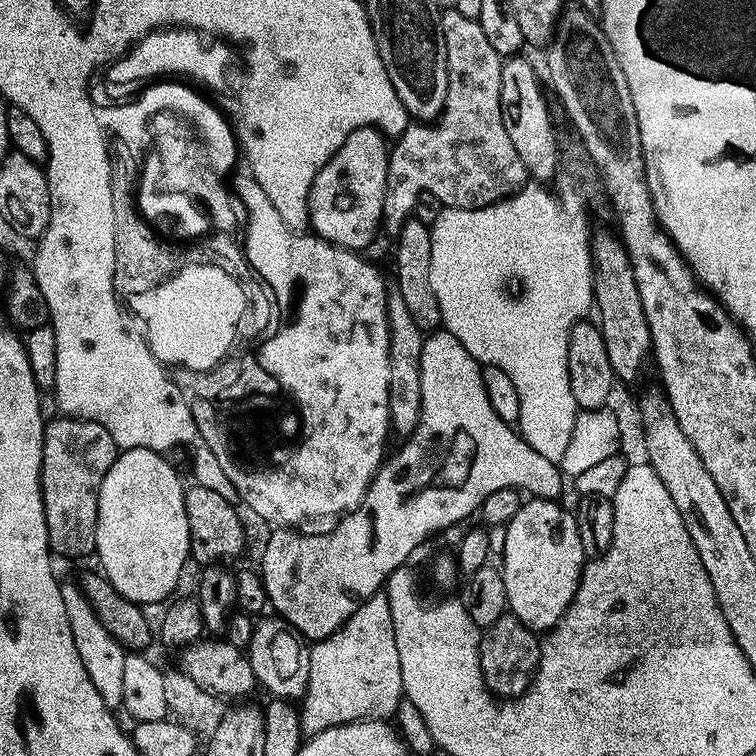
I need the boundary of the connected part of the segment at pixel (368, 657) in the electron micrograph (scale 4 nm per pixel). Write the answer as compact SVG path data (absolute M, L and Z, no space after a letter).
M377 594L362 604L354 618L330 639L321 640L312 648L310 686L300 712L303 735L311 738L331 728L365 720L391 721L405 700L402 658L398 658L390 602L387 595Z

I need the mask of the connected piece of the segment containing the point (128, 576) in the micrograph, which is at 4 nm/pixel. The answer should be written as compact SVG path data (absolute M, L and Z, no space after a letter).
M129 448L117 455L106 482L100 491L100 517L98 518L98 542L96 551L103 575L109 582L135 604L149 606L175 593L179 575L192 550L190 522L188 521L188 497L186 484L180 481L174 465L167 455L141 448Z

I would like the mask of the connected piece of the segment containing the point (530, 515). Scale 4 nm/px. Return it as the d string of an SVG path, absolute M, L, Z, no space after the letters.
M535 498L529 499L525 503L522 511L519 512L513 520L506 526L506 531L503 533L504 536L504 564L502 563L502 571L506 584L506 594L508 595L508 606L511 615L518 617L527 628L532 629L537 634L548 634L551 633L552 629L557 628L560 625L560 619L570 610L570 606L574 602L574 598L578 594L580 589L580 579L584 577L584 569L586 567L586 555L582 544L582 535L579 533L579 522L577 517L567 512L563 508L563 503L554 500L537 500Z

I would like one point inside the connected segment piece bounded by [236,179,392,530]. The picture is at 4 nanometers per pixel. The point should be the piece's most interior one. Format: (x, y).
(333, 350)

